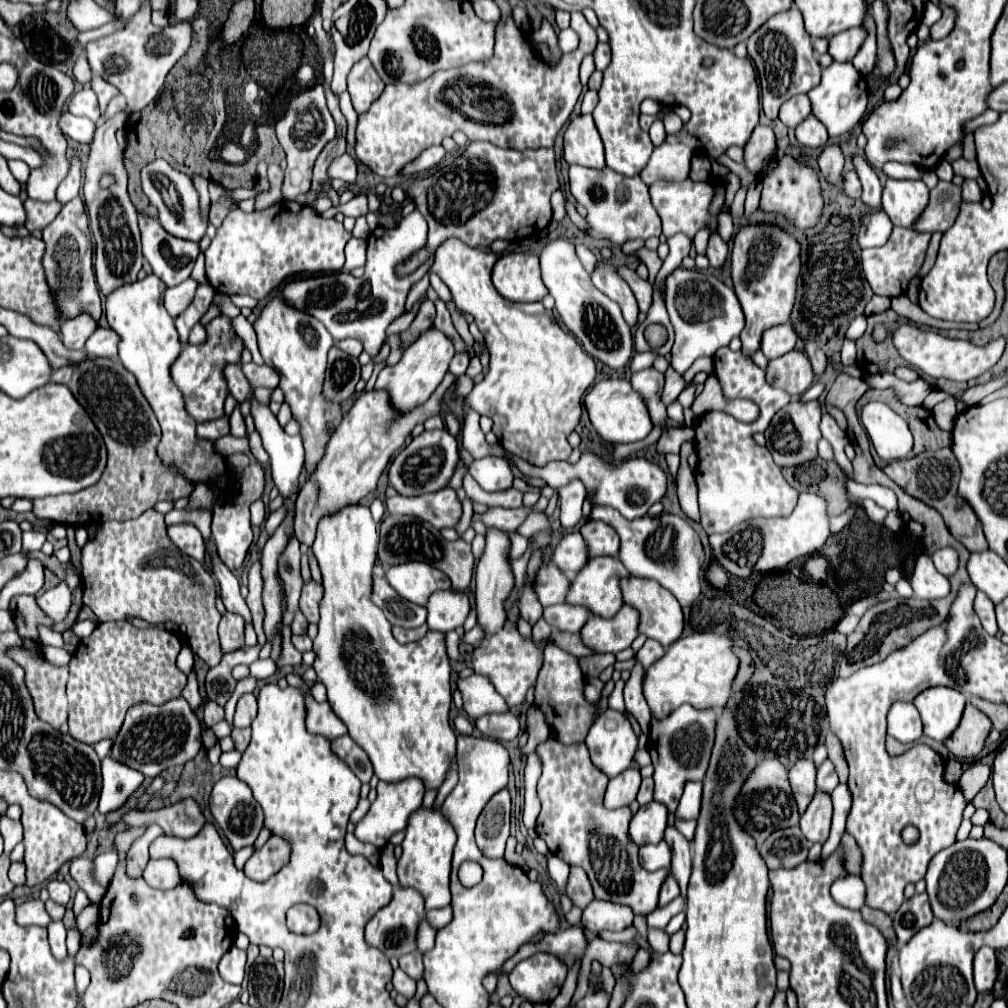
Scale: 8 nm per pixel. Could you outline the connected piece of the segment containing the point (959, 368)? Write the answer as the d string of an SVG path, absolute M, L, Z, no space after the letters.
M901 323L893 331L893 345L907 363L915 365L917 369L921 369L923 373L931 377L945 377L951 381L969 381L983 375L1001 359L1003 349L1005 349L1005 337L997 337L989 341L987 345L977 347L963 339L949 339L935 331L925 331L913 323Z

